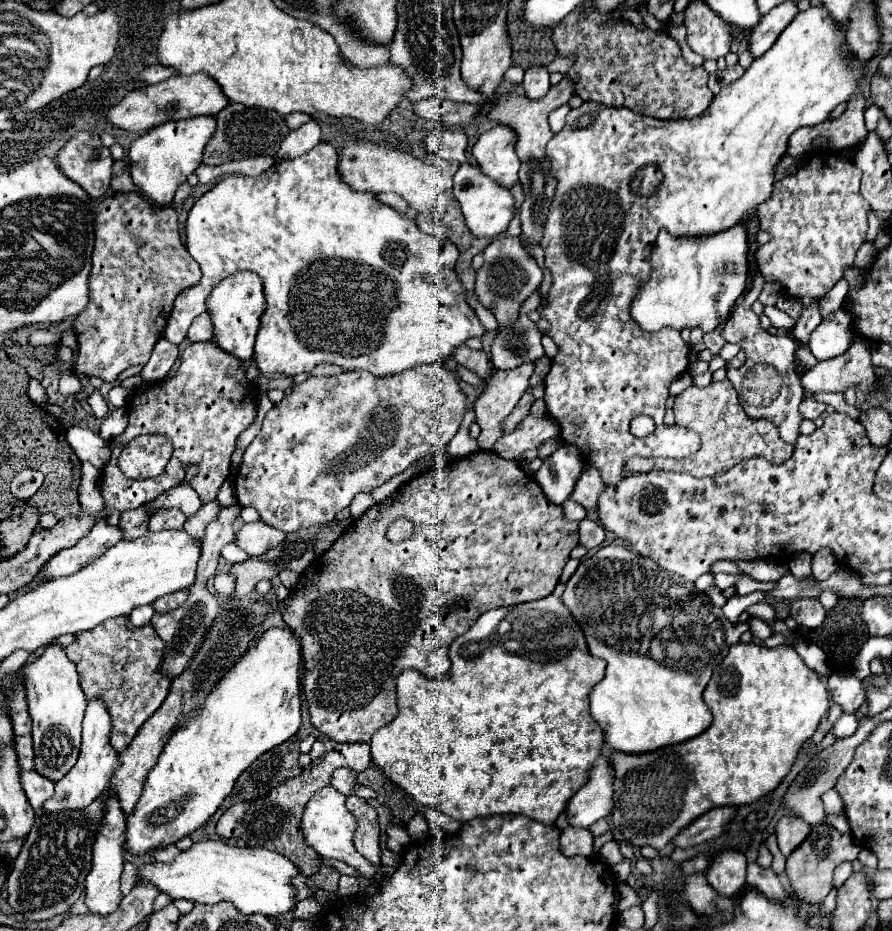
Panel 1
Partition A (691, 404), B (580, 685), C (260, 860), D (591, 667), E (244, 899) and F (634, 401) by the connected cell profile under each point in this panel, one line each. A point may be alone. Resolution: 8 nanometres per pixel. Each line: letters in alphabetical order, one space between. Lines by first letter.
A
B D
C E
F

